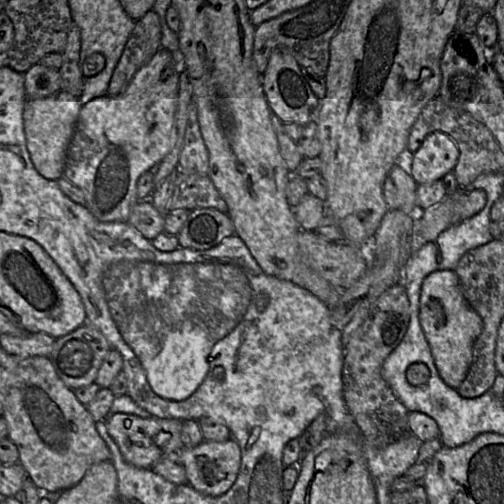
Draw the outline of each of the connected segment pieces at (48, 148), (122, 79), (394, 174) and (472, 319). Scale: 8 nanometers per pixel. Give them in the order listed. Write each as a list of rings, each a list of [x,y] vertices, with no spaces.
[[[60,90],[40,99],[27,99],[23,110],[26,146],[36,171],[45,179],[57,181],[63,176],[66,156],[78,115],[79,98]]]
[[[151,9],[135,23],[122,55],[112,74],[107,96],[125,92],[136,72],[161,48],[161,25]]]
[[[395,164],[389,171],[383,185],[385,202],[389,209],[411,213],[417,206],[418,184],[400,165]]]
[[[436,270],[423,281],[420,323],[442,380],[457,390],[469,370],[473,346],[482,331],[482,320],[464,296],[454,270]]]

